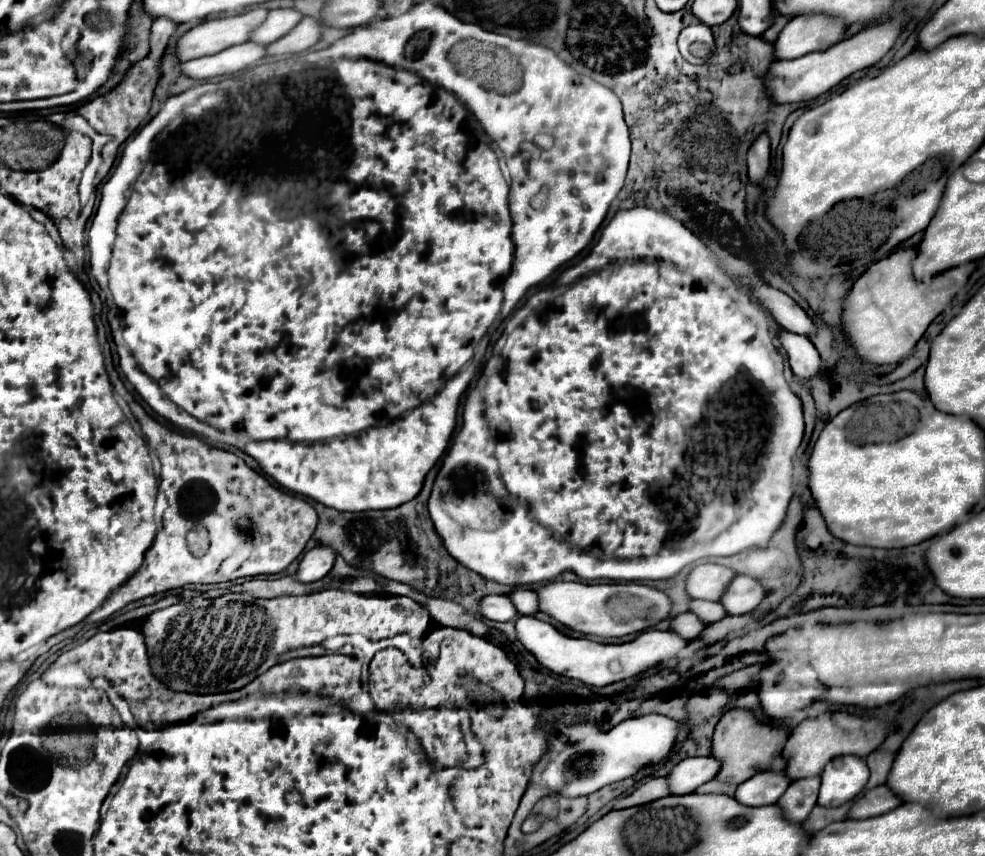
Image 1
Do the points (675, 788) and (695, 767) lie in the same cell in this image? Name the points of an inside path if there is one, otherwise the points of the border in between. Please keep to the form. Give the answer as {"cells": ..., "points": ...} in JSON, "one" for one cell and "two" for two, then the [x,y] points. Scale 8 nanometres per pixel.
{"cells":"one","points":[[686,777]]}

